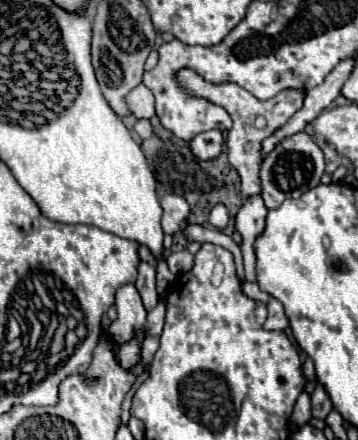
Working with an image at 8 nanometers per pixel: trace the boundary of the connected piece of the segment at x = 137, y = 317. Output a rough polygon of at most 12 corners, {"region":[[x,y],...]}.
{"region":[[134,284],[118,288],[118,318],[108,336],[124,344],[146,324],[146,310]]}

